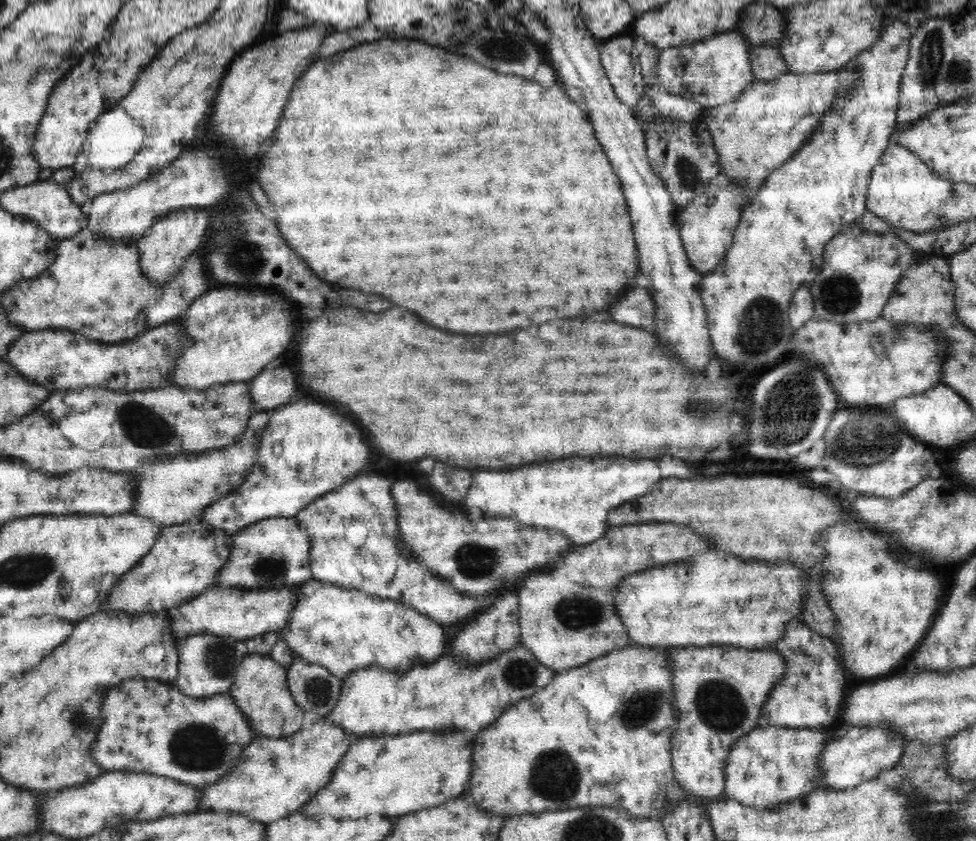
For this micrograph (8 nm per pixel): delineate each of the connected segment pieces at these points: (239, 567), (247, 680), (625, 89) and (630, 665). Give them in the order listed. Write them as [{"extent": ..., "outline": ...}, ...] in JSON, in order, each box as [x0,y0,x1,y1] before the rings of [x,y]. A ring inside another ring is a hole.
[{"extent":[214,517,313,590],"outline":[[[272,517],[244,527],[232,540],[228,562],[220,568],[214,585],[240,589],[272,590],[313,579],[309,563],[310,537],[296,517]]]},{"extent":[228,653,304,739],"outline":[[[247,653],[236,669],[235,679],[228,692],[246,716],[252,734],[272,739],[290,737],[301,730],[304,711],[296,704],[286,680],[287,666],[278,664],[265,654]]]},{"extent":[600,34,648,111],"outline":[[[622,34],[605,40],[600,58],[620,102],[626,103],[633,111],[636,110],[640,98],[648,88],[643,81],[634,39]]]},{"extent":[463,642,679,819],"outline":[[[631,642],[624,648],[609,652],[579,667],[560,671],[546,688],[536,691],[534,695],[519,700],[517,703],[513,703],[504,712],[504,715],[497,718],[496,722],[489,728],[473,736],[472,775],[468,787],[464,790],[463,797],[472,798],[472,801],[476,801],[484,810],[500,815],[504,819],[512,815],[532,812],[530,800],[534,796],[544,798],[546,811],[562,812],[565,808],[604,806],[622,808],[640,819],[661,818],[660,814],[662,814],[664,804],[666,804],[666,790],[672,788],[675,782],[670,746],[679,724],[679,715],[672,704],[674,704],[672,665],[668,661],[666,648],[649,647]]]}]

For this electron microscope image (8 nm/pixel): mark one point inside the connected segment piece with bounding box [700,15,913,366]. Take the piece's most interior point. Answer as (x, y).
(777, 248)

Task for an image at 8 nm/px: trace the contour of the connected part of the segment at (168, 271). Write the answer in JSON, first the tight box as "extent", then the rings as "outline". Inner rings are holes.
{"extent":[137,207,208,285],"outline":[[[194,207],[179,208],[178,211],[172,211],[156,220],[149,231],[137,241],[140,267],[148,281],[156,285],[171,281],[174,275],[184,268],[186,260],[202,245],[208,224],[208,212]]]}

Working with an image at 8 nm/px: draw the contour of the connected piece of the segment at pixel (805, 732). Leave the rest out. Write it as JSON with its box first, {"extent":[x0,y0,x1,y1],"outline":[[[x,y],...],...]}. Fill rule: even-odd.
{"extent":[724,724,829,808],"outline":[[[763,724],[741,737],[741,740],[728,754],[724,764],[725,782],[724,791],[730,799],[737,800],[740,804],[756,808],[780,808],[780,804],[788,804],[794,800],[802,799],[808,792],[818,789],[823,778],[820,769],[820,756],[829,744],[826,732],[817,729],[786,729]]]}

